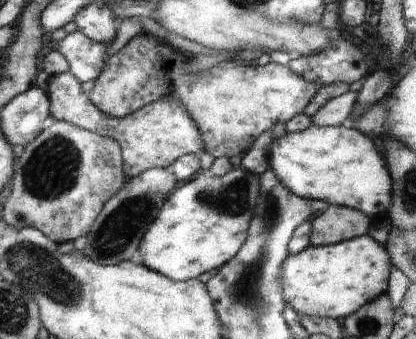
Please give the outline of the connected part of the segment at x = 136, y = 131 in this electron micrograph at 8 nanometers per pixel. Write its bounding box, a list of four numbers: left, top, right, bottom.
[47,72,205,178]

